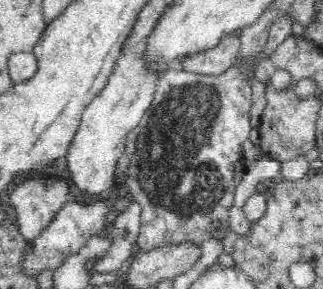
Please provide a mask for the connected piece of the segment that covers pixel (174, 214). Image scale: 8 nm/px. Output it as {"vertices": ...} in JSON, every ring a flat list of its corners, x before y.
{"vertices":[[282,16,279,18,269,30,267,41,265,45,251,58,239,58,235,60,229,69,226,69,218,76,201,75,198,73,191,73,181,68,169,69,164,74,160,74,156,82,154,83,154,90,152,91,152,100,150,106,145,111,145,116,141,119,139,126,135,128,137,135,136,151,131,158,131,163,127,171,124,173,125,185,129,187,129,195,133,201,140,203,142,212,140,215,140,234,137,236,133,245,132,253,130,255,132,259,141,255,144,252,151,251,152,249,158,248,159,246,165,246,168,244,178,244,184,241,197,242,201,245,203,241,209,239,208,233,212,232,215,228,227,225,227,216,229,208,234,204,234,195,236,187,242,178,242,175,246,171,246,164,244,163,243,157,243,142,249,138,254,137,254,133,251,130,251,79,249,79,249,71,254,71,256,66,267,62,267,59,274,53,275,49,279,45,283,44,283,40,291,33,296,33,297,28,292,23,292,19,288,16]]}

